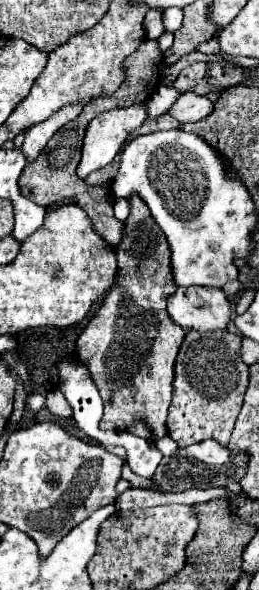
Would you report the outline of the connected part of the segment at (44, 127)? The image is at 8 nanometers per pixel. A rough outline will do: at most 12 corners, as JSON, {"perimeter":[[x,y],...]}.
{"perimeter":[[82,102],[60,108],[52,118],[26,130],[22,144],[28,162],[68,120],[78,118]]}

